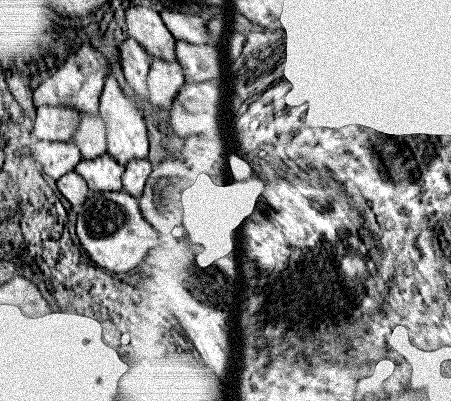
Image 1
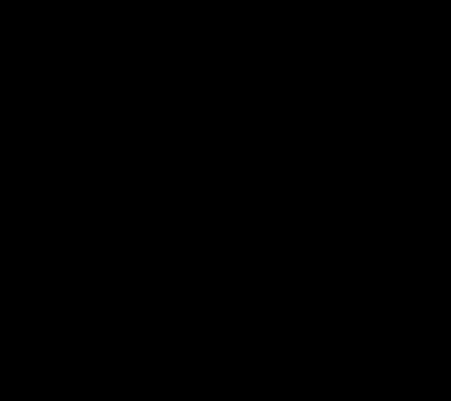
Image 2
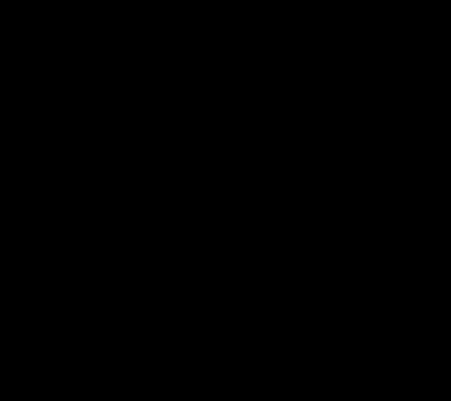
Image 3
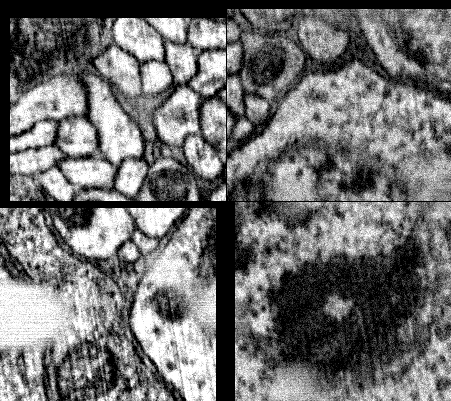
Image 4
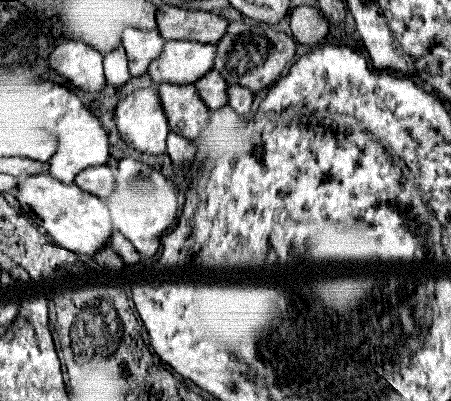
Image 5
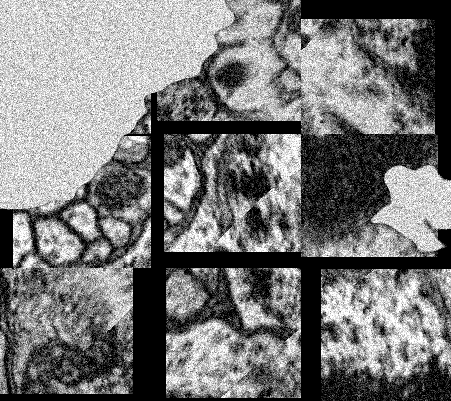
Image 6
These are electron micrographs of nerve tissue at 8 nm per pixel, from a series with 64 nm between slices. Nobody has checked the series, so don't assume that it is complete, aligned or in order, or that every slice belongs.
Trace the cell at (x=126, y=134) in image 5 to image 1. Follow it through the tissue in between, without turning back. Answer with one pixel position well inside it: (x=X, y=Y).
(x=198, y=110)

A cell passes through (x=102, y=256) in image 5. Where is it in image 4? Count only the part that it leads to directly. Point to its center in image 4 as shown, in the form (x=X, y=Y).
(x=129, y=253)

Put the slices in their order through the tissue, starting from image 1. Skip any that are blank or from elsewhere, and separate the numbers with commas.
1, 4, 6, 5

